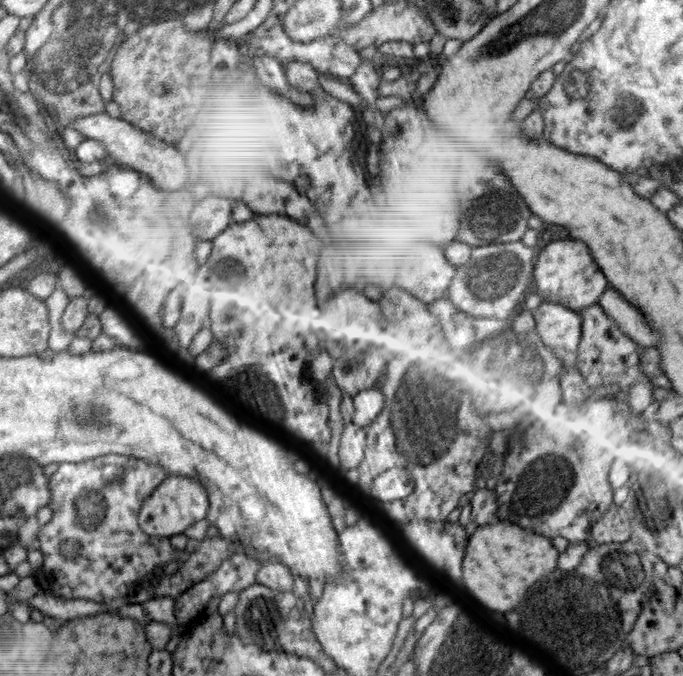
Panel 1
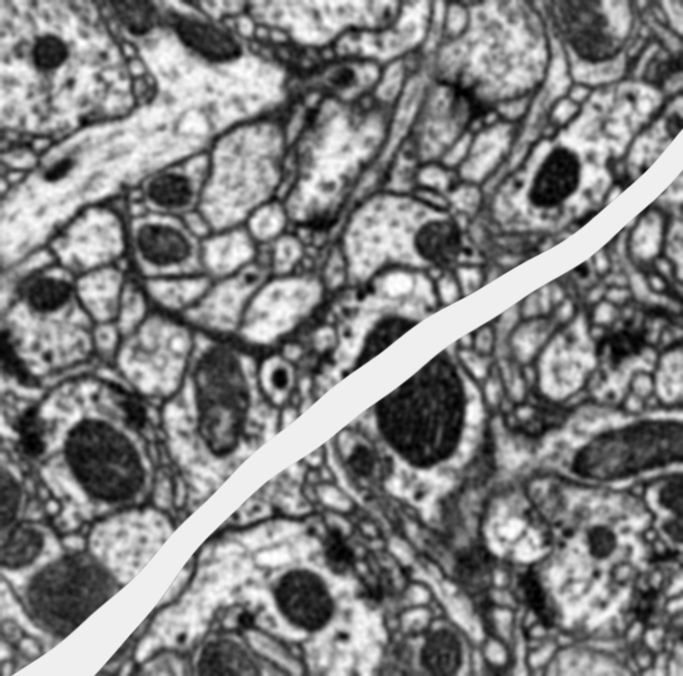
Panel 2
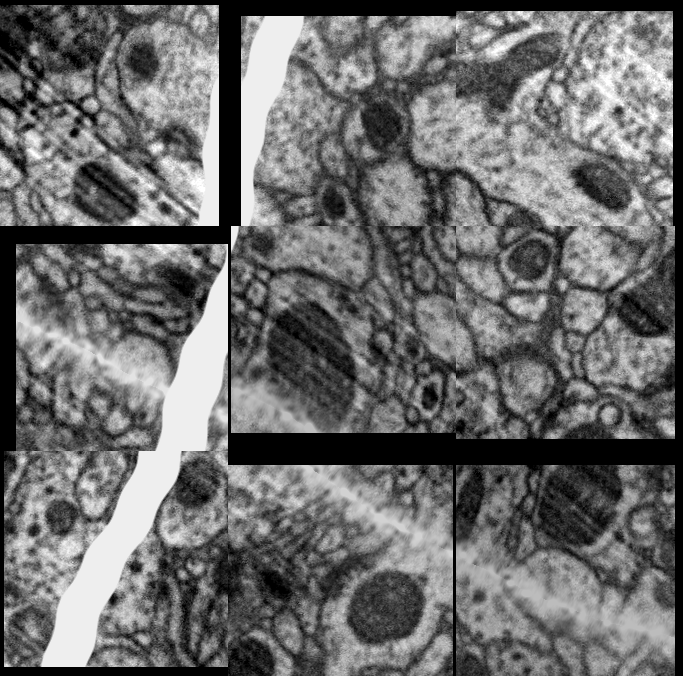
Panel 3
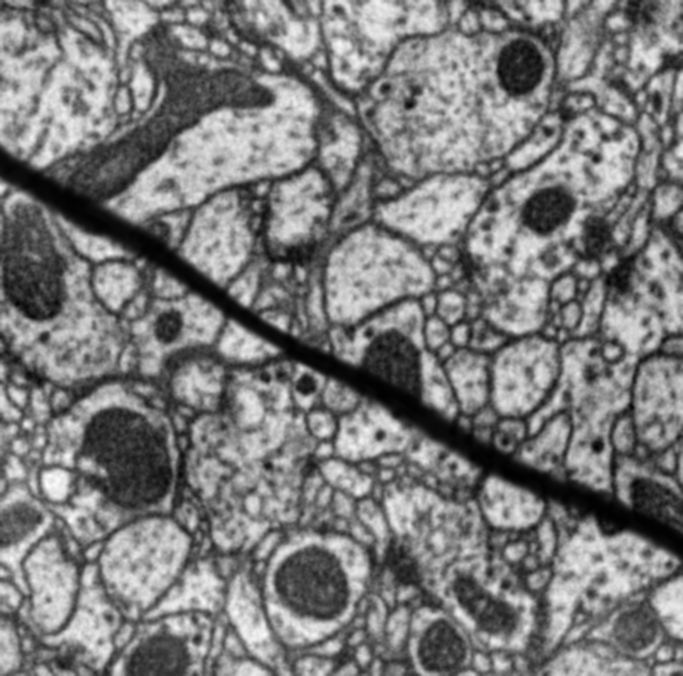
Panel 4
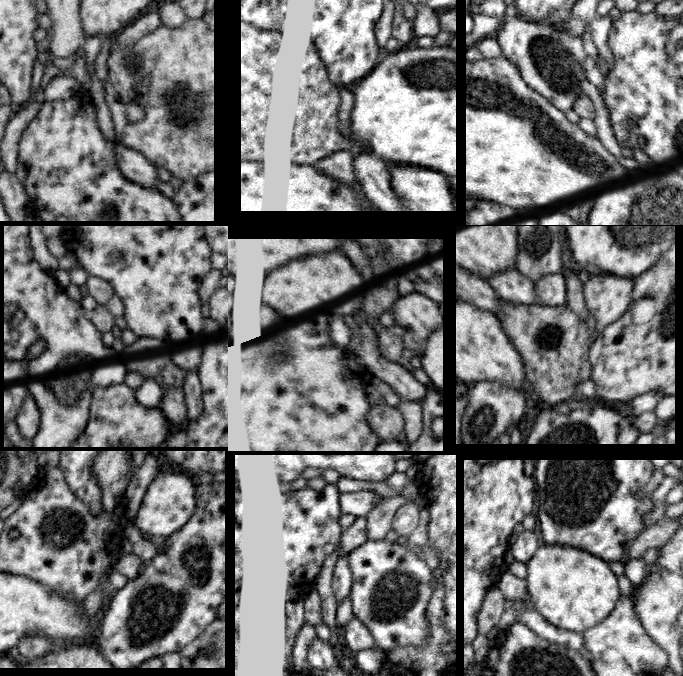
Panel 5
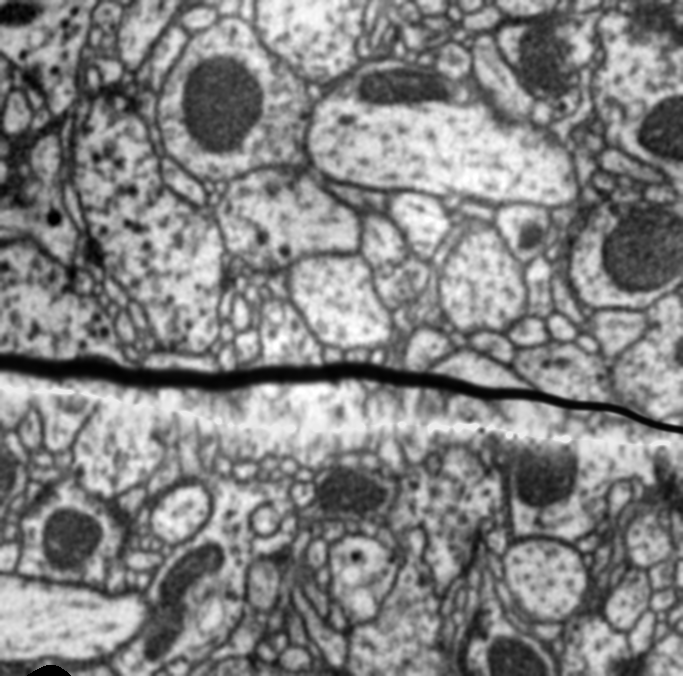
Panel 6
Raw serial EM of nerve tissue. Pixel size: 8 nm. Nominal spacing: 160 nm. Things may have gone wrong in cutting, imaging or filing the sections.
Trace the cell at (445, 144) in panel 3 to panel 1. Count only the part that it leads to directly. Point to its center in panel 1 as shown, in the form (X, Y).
(477, 90)

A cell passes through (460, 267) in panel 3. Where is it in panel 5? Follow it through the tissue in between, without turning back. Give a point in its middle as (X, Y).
(510, 286)

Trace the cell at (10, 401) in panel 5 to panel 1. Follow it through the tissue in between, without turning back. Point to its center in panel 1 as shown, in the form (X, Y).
(13, 325)

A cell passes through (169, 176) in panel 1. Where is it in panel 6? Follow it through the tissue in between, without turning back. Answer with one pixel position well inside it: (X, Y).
(272, 215)

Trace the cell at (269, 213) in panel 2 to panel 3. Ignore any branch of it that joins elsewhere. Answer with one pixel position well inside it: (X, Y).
(451, 245)

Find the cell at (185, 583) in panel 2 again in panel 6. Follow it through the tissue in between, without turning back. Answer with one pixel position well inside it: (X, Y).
(546, 578)

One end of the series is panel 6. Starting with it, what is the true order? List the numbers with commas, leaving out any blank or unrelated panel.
6, 5, 4, 3, 2, 1

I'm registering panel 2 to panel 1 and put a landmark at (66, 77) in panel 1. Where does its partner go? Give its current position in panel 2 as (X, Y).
(593, 35)

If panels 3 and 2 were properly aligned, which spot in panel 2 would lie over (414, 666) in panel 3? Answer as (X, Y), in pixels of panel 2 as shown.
(276, 657)

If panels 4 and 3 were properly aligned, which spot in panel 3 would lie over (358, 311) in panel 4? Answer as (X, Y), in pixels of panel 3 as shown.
(341, 281)

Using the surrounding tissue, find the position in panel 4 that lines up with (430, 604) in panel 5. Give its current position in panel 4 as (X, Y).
(274, 594)

